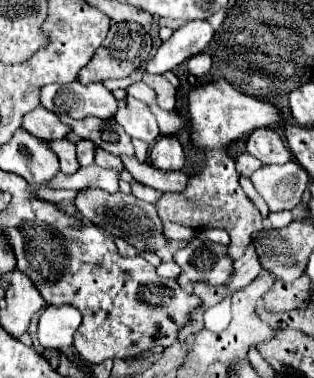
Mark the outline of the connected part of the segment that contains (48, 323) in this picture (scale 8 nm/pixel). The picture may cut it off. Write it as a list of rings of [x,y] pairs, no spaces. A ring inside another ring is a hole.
[[[47,305],[37,323],[37,339],[47,349],[67,349],[81,323],[81,313],[71,305]]]

